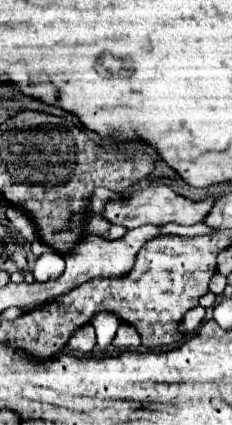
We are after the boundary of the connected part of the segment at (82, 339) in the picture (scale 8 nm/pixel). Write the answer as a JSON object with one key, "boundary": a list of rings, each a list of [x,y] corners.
{"boundary":[[[88,323],[84,327],[80,327],[72,337],[70,337],[70,351],[72,353],[90,353],[96,345],[96,333],[94,333],[94,327]]]}

